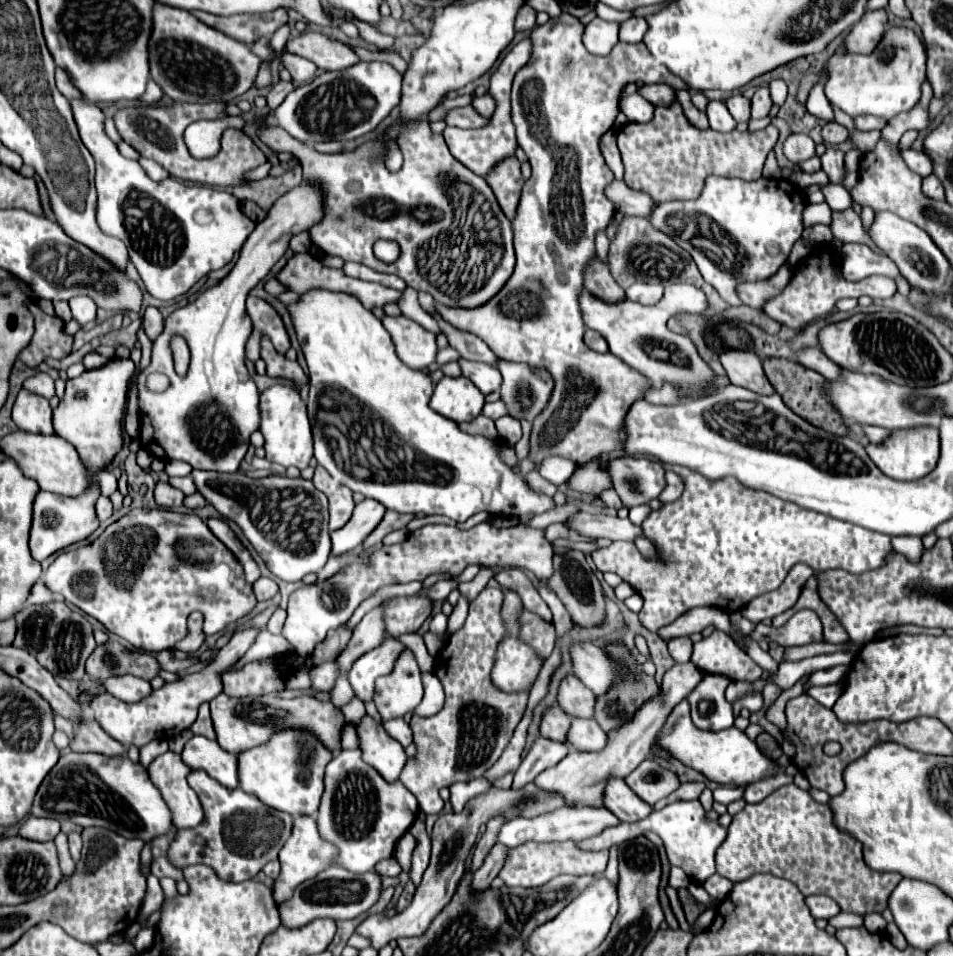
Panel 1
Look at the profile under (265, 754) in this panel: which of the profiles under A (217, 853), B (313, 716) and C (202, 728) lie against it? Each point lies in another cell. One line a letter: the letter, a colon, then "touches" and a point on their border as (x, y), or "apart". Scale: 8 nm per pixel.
A: touches (265, 803)
B: touches (295, 729)
C: apart

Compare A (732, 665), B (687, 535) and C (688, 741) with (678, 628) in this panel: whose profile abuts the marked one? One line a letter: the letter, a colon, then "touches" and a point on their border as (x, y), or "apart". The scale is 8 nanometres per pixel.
A: touches (723, 631)
B: touches (691, 609)
C: apart

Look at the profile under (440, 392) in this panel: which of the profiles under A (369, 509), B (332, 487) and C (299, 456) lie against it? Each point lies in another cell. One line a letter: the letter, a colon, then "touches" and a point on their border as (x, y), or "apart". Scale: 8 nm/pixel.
A: apart
B: apart
C: apart

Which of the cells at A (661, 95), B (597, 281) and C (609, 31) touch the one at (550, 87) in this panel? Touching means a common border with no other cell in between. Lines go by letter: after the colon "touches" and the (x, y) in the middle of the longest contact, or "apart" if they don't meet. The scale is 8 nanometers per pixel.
A: touches (660, 82)
B: touches (584, 270)
C: touches (594, 53)

